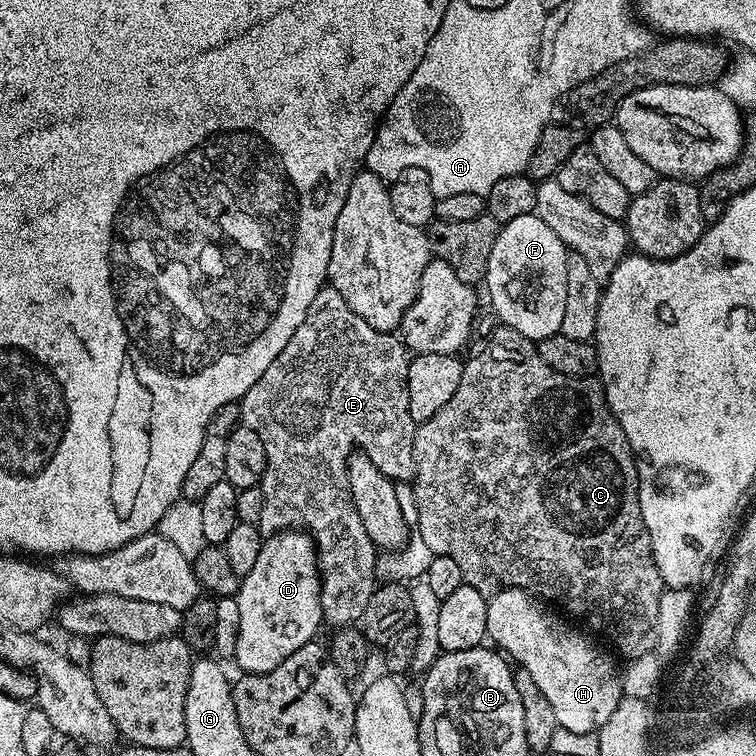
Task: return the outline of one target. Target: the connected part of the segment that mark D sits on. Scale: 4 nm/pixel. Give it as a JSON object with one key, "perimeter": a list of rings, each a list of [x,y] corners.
{"perimeter":[[[303,530],[278,532],[275,536],[267,537],[258,554],[258,562],[254,562],[254,570],[243,576],[234,599],[238,602],[240,619],[238,646],[234,657],[234,663],[241,668],[239,671],[244,674],[262,674],[286,662],[294,650],[309,643],[304,637],[304,616],[316,616],[321,621],[324,618],[320,609],[320,566],[312,537]]]}

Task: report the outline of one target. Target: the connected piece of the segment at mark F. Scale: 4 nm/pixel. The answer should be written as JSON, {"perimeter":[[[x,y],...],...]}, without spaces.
{"perimeter":[[[535,214],[514,218],[501,227],[488,259],[488,300],[497,321],[526,338],[542,341],[557,335],[566,307],[566,262],[569,249]]]}

